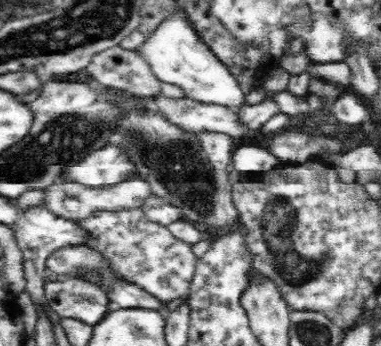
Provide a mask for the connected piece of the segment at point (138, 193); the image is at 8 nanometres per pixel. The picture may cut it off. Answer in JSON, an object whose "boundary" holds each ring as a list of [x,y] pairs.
{"boundary":[[[135,176],[124,182],[96,189],[84,188],[83,185],[64,185],[64,182],[58,180],[50,186],[50,191],[45,193],[44,204],[57,216],[64,216],[75,221],[77,218],[85,218],[95,210],[121,210],[124,207],[141,207],[143,200],[149,196],[150,191],[149,184]]]}

